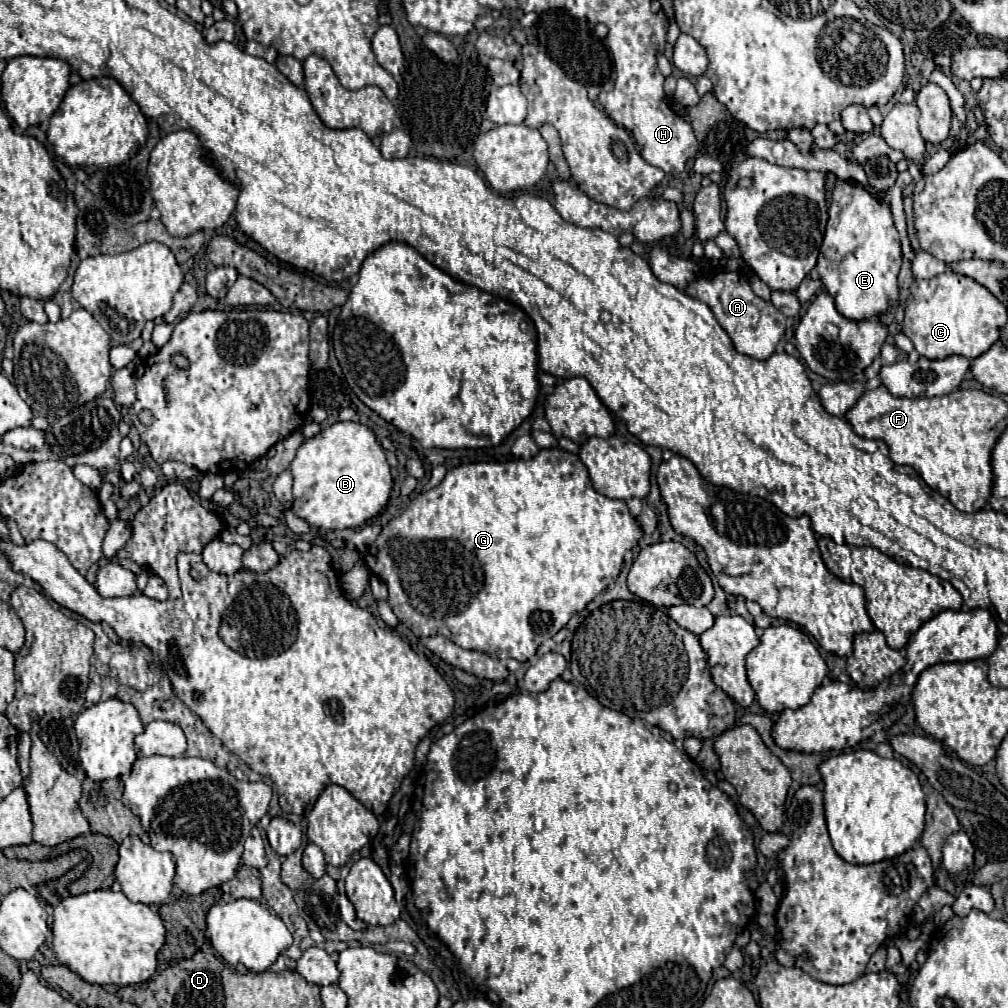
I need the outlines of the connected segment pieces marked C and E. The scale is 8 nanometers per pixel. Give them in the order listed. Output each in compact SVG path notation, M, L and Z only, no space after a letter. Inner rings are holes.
M947 272L947 274L935 276L931 280L915 280L909 286L909 292L911 292L911 296L907 298L907 306L905 306L903 334L913 342L919 356L929 358L929 360L943 360L953 354L961 354L961 356L973 360L973 358L981 356L983 352L987 352L999 340L1001 328L1007 322L1005 306L985 286L977 284L973 278L961 276L955 272Z
M837 180L817 262L821 282L833 296L837 310L851 320L865 320L885 312L899 296L899 268L901 238L891 210L873 198L863 186Z

